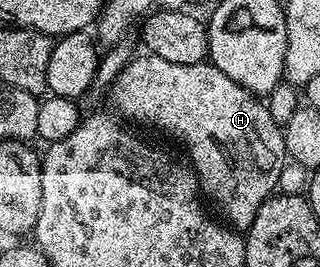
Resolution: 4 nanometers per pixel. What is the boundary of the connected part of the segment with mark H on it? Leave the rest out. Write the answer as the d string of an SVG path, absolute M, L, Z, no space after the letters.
M150 55L136 56L118 70L119 78L111 89L111 101L124 118L144 121L155 129L164 129L176 137L191 152L189 164L199 178L200 190L206 200L223 212L222 220L236 230L245 231L257 219L257 211L276 192L275 184L283 173L283 161L288 160L281 126L269 115L266 104L245 87L233 83L225 71L207 61L196 65L168 63Z

